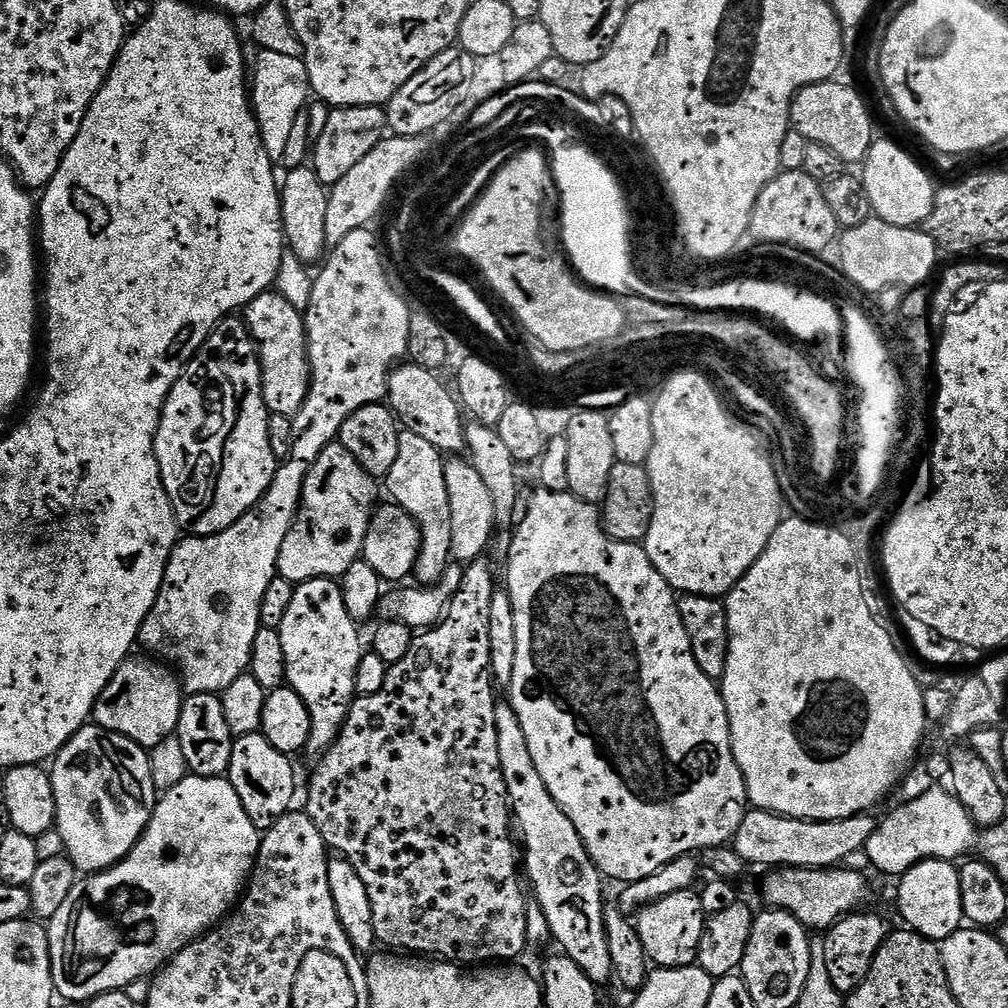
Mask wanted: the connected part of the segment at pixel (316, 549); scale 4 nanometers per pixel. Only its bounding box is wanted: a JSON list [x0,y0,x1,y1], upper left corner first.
[279,442,378,582]

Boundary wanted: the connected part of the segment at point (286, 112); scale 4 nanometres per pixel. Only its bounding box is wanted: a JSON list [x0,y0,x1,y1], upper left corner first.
[250,50,312,162]

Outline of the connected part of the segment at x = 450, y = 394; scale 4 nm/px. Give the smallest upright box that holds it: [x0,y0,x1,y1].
[386,362,466,454]

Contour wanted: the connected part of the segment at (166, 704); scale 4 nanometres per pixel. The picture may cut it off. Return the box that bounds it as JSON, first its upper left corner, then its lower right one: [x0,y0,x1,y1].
[114,658,186,750]

